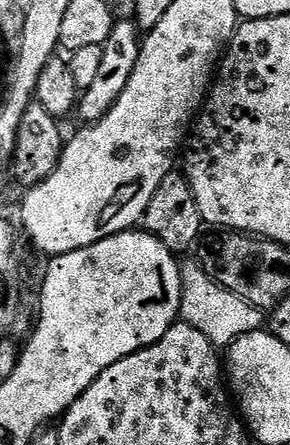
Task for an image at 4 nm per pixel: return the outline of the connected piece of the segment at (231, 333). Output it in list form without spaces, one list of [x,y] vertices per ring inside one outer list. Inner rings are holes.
[[[199,262],[184,263],[180,273],[180,284],[184,286],[182,289],[182,297],[180,298],[180,314],[179,318],[183,322],[188,323],[194,329],[198,329],[198,333],[202,333],[211,341],[212,346],[217,349],[227,349],[230,344],[251,331],[261,330],[262,312],[257,307],[251,307],[246,301],[242,301],[242,297],[238,297],[234,293],[227,291],[222,285],[215,283],[205,271],[200,268]]]

